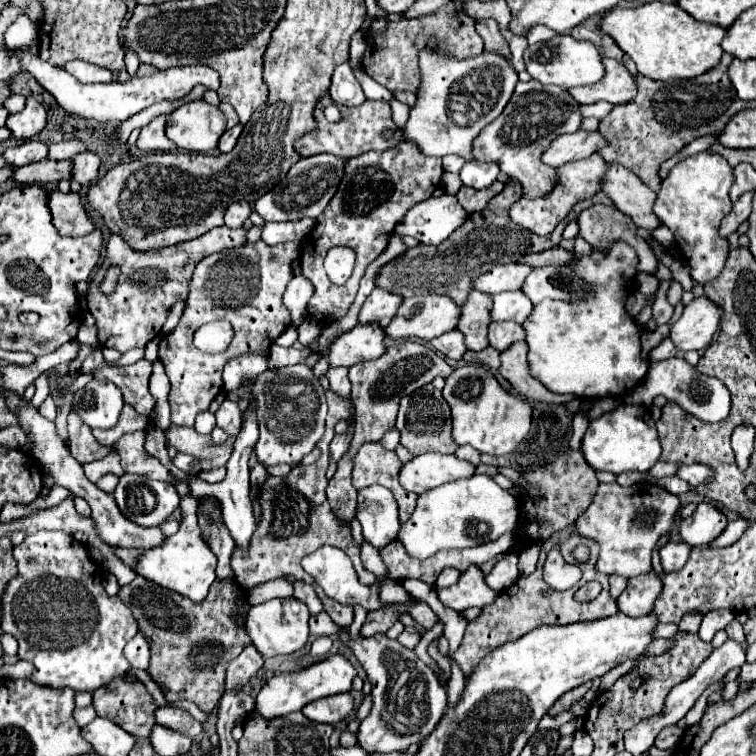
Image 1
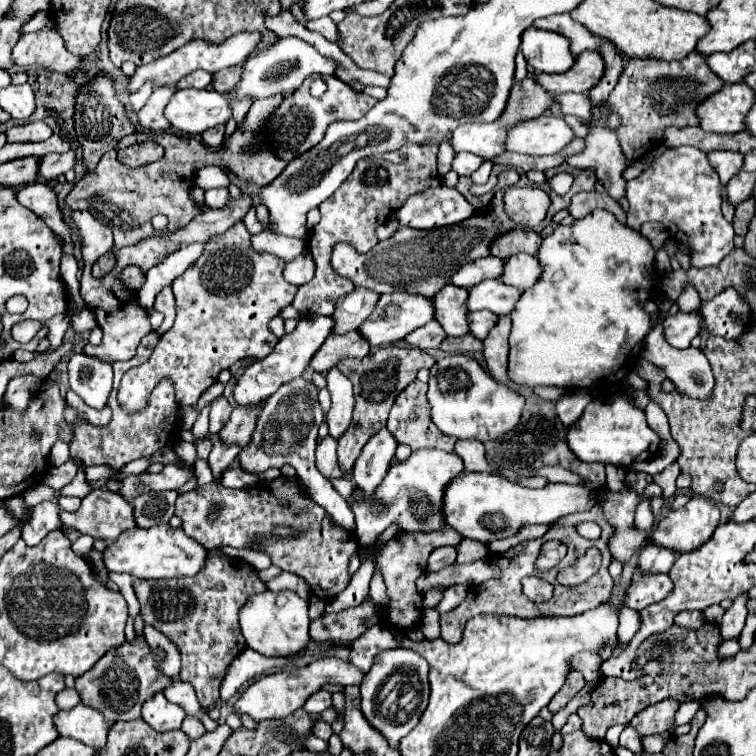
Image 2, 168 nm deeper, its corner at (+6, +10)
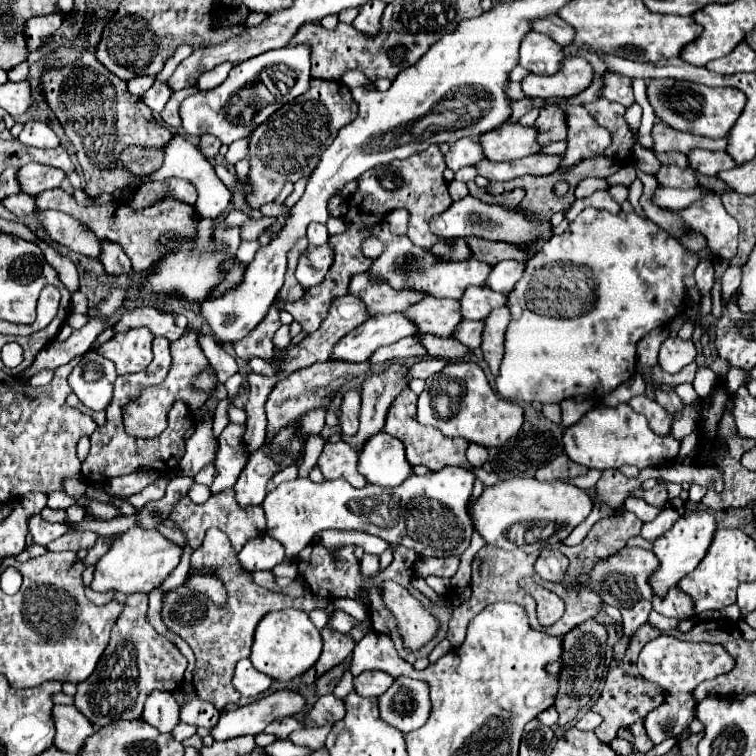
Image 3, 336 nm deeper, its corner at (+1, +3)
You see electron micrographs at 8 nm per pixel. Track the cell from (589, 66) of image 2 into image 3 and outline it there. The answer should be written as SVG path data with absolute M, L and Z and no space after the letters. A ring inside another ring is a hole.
M569 57L559 75L535 75L529 73L523 81L523 93L527 97L543 97L543 99L551 99L551 97L561 97L561 99L569 99L579 95L581 91L585 91L591 81L595 77L593 65L585 59L585 57Z

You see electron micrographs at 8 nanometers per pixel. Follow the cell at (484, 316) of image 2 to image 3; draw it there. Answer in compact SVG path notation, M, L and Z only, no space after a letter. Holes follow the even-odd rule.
M463 319L457 325L457 331L453 333L455 339L459 339L463 345L467 345L469 349L477 349L481 347L481 335L483 335L483 321L471 321L471 319Z

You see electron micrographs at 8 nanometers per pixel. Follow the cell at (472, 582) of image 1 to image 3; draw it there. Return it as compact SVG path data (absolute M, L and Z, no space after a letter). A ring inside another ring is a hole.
M449 465L441 467L439 471L425 473L421 477L411 475L395 489L383 489L377 485L365 485L361 489L355 489L343 479L325 481L325 483L313 483L309 479L287 481L277 485L273 491L269 491L263 501L263 509L267 515L267 535L281 539L287 551L287 559L295 559L297 553L313 541L315 533L323 529L357 529L357 531L373 533L389 541L393 547L405 545L415 549L423 557L461 555L469 547L471 535L473 535L473 525L467 513L473 481L475 481L475 475L471 471L465 471L461 467L449 467Z

